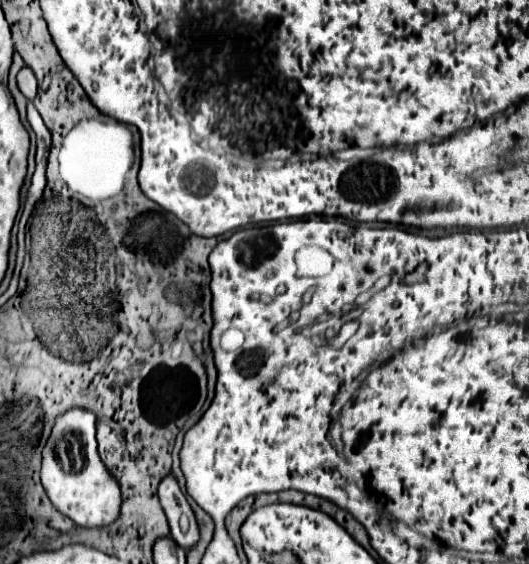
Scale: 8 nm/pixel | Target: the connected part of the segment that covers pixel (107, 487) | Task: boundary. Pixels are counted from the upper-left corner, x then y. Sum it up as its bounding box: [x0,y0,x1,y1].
[41,408,121,528]

